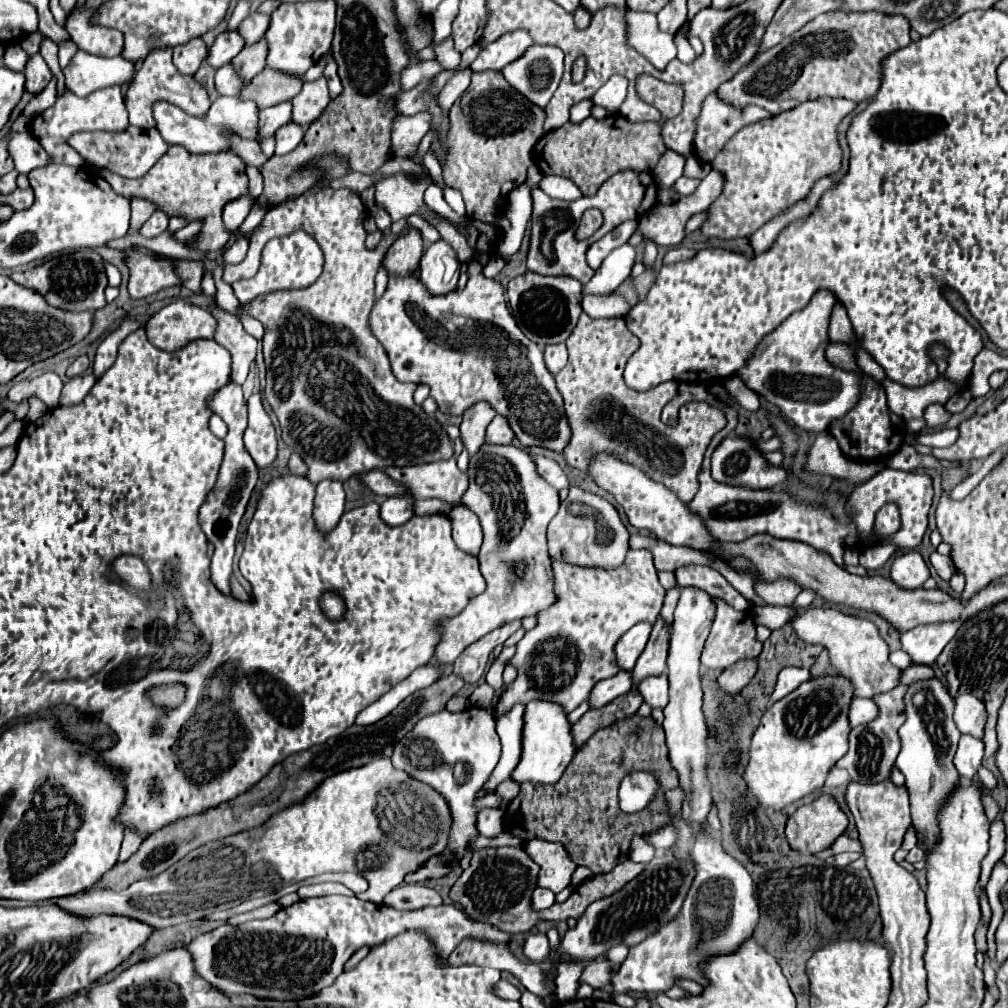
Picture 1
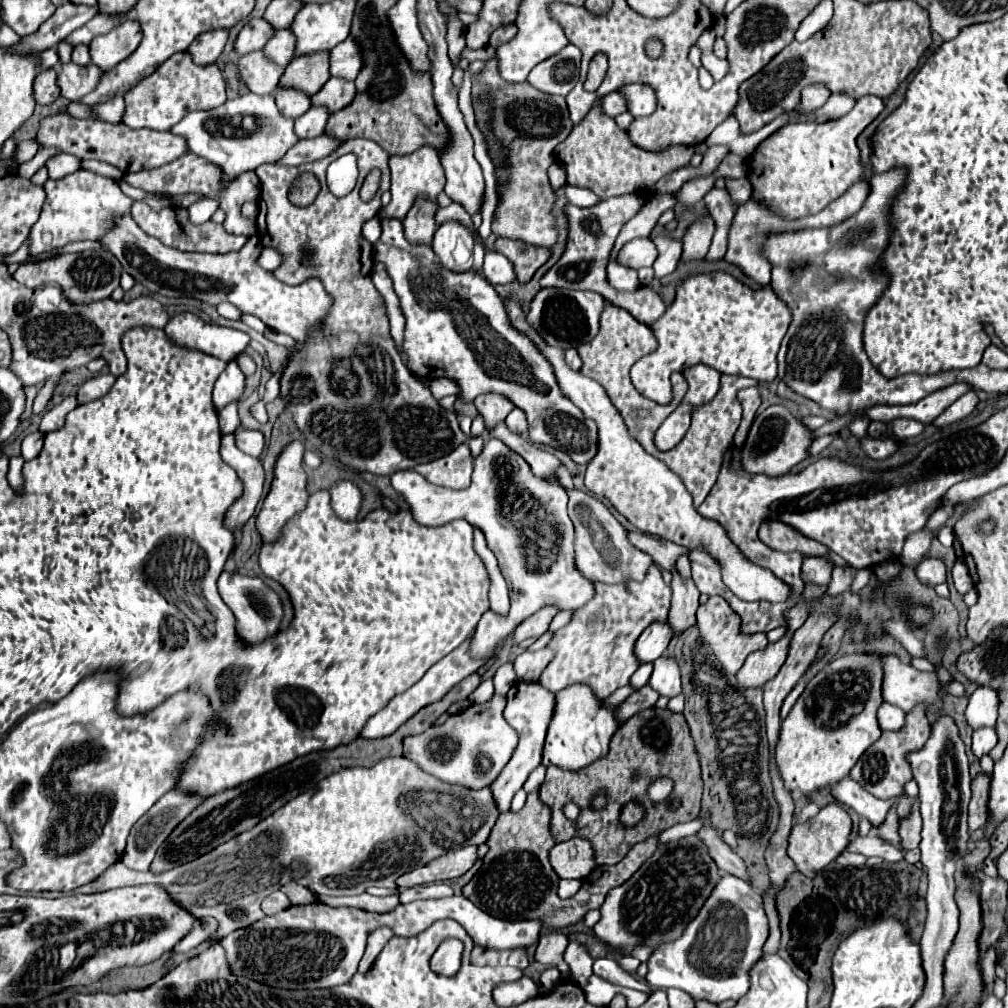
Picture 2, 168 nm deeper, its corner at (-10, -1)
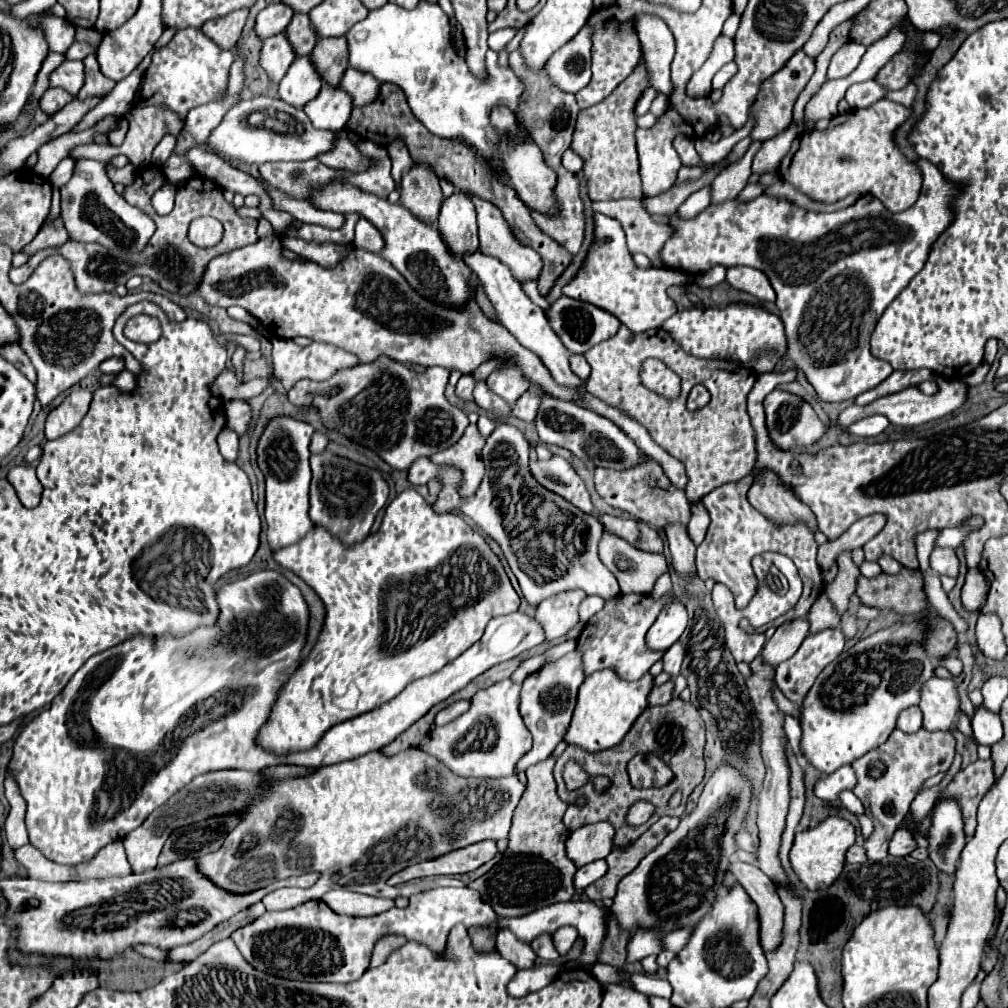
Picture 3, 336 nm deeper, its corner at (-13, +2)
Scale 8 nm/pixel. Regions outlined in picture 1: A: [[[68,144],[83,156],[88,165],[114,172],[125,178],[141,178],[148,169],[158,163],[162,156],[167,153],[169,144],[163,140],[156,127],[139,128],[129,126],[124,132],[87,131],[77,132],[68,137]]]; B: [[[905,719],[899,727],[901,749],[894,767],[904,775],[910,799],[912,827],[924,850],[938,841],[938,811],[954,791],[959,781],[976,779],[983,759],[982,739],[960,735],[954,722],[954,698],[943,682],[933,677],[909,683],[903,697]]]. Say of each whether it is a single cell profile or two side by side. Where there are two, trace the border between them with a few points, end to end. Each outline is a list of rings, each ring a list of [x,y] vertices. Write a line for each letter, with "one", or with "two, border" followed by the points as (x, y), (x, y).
A: one
B: two, border (960, 735), (951, 760), (961, 779)

